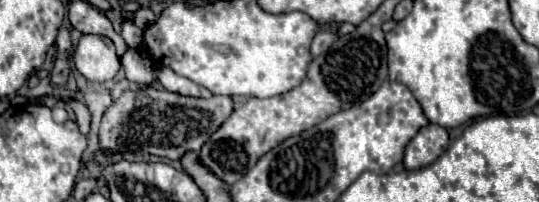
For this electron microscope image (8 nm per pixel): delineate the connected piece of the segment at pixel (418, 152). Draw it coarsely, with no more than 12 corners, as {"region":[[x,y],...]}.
{"region":[[428,124],[406,146],[404,168],[420,170],[448,148],[446,128]]}

